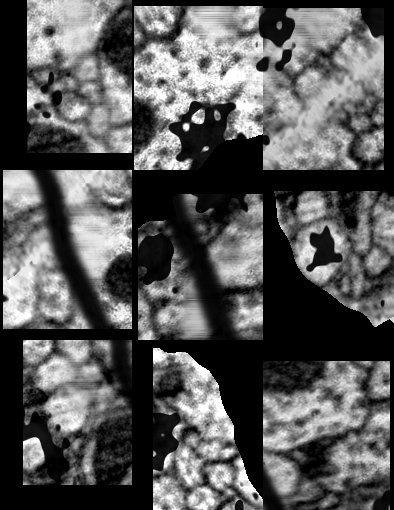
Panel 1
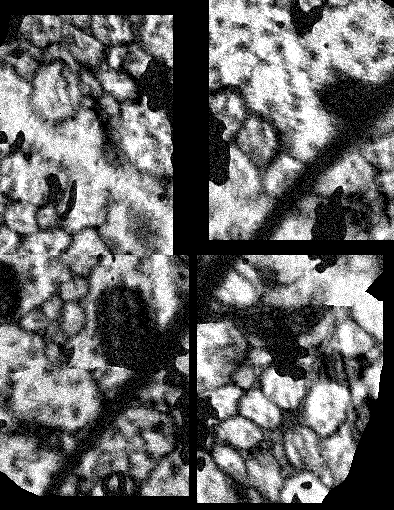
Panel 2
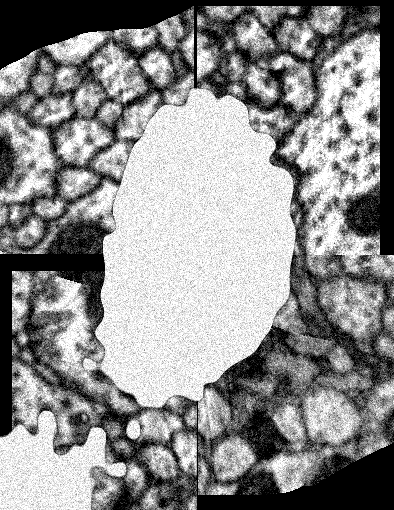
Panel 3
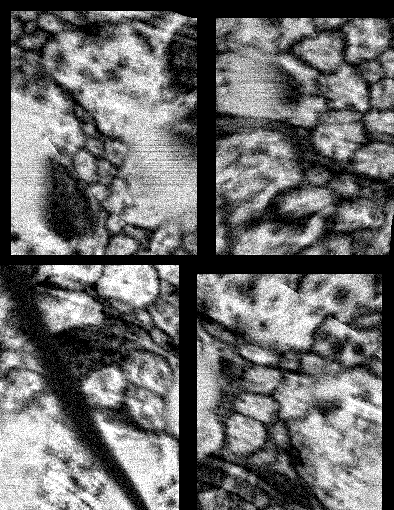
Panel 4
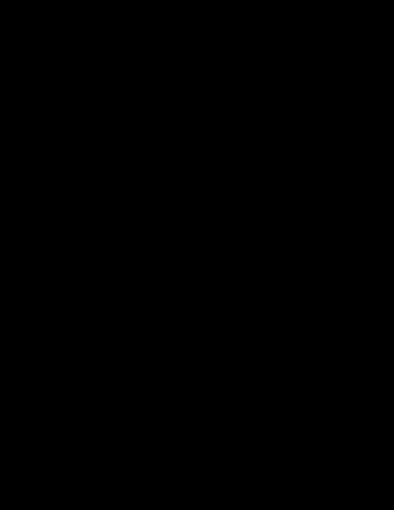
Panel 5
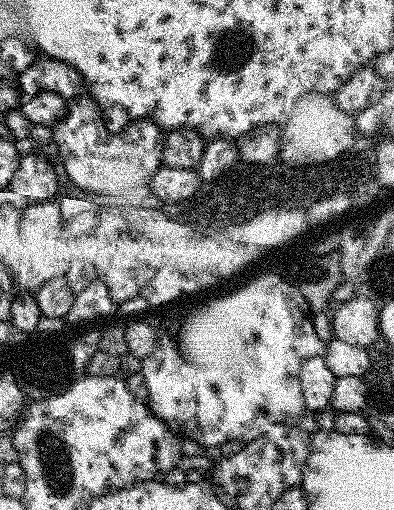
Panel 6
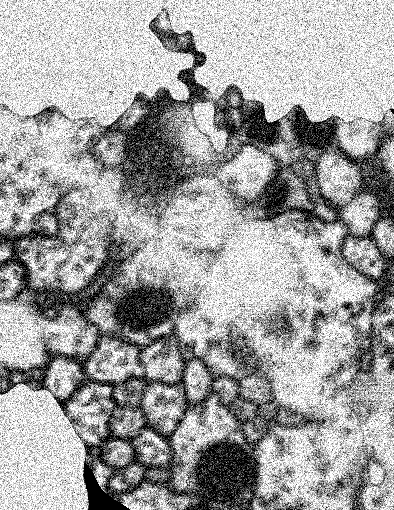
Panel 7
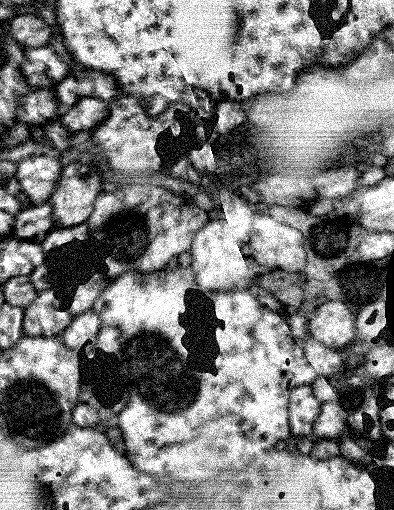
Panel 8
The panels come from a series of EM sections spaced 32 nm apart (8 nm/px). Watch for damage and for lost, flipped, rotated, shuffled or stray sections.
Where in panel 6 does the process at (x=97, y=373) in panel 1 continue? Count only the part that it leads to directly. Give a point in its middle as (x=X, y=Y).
(x=322, y=325)

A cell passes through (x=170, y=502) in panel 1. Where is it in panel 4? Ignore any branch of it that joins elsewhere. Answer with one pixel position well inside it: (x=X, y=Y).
(x=366, y=35)

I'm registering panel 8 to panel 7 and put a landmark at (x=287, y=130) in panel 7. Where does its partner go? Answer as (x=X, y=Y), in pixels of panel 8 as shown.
(x=340, y=262)

